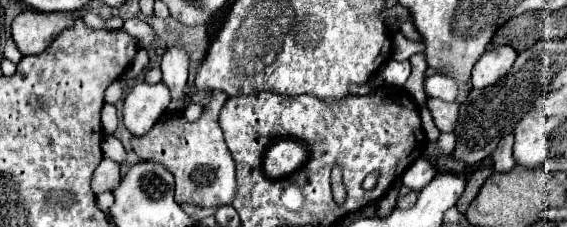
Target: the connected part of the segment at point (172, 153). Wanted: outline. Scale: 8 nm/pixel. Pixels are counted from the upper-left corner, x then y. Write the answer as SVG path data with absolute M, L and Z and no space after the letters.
M212 92L204 114L196 122L188 122L182 112L162 114L154 128L144 136L132 136L132 148L142 160L162 164L176 180L176 202L188 202L202 208L216 208L232 204L236 196L236 164L222 138L218 126L220 108L228 96L224 92Z

